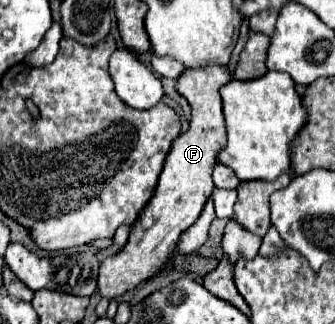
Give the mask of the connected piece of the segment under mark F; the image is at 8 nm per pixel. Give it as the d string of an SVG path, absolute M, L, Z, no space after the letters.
M210 64L198 70L184 70L184 74L178 78L176 90L188 100L192 108L190 128L174 140L166 156L164 170L158 178L154 196L130 228L126 246L118 254L108 256L100 262L98 294L102 298L114 300L124 292L136 288L142 280L148 280L158 274L174 252L180 234L196 222L206 200L214 192L216 186L212 182L212 170L218 160L218 150L226 146L226 128L220 100L220 88L226 82L230 82L228 68L222 68L218 64Z

